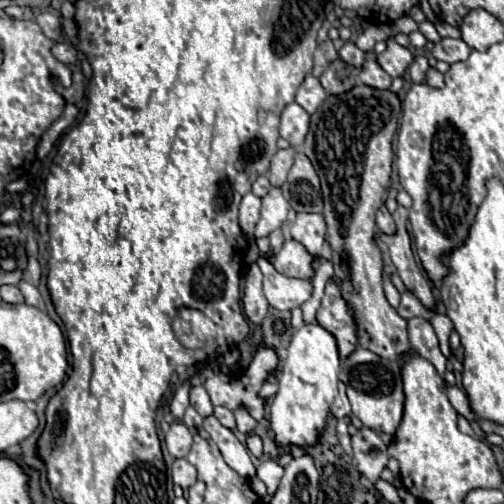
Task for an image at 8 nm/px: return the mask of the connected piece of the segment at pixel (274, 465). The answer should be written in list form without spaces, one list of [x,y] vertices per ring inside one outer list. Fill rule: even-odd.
[[[263,459],[256,467],[256,476],[264,479],[267,486],[267,495],[273,495],[279,486],[284,469],[274,459]]]

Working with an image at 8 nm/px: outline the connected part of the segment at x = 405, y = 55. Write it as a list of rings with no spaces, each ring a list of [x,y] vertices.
[[[387,39],[387,49],[381,55],[377,55],[377,61],[391,77],[399,77],[411,65],[413,55],[407,47],[401,47],[395,39]]]

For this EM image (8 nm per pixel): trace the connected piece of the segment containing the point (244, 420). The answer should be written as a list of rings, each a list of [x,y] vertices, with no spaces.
[[[239,407],[239,409],[235,411],[235,419],[237,419],[237,431],[241,431],[241,433],[245,433],[245,435],[253,433],[257,421],[255,421],[243,407]]]

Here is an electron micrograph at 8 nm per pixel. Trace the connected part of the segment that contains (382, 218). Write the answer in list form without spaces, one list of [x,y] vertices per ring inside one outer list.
[[[385,205],[379,207],[379,211],[377,211],[377,227],[379,227],[383,233],[387,233],[387,235],[393,235],[393,233],[395,233],[393,217],[391,217],[391,213],[385,209]]]

